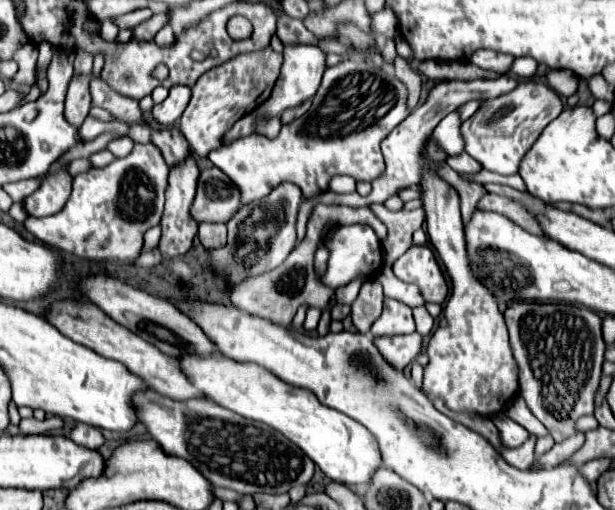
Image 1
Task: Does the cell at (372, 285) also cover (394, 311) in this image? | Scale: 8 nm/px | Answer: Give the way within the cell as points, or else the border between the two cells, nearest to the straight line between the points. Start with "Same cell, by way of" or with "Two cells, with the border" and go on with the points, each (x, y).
Two cells, with the border (370, 334), (372, 324), (381, 316), (381, 313), (383, 313), (383, 301), (385, 301), (385, 296)

